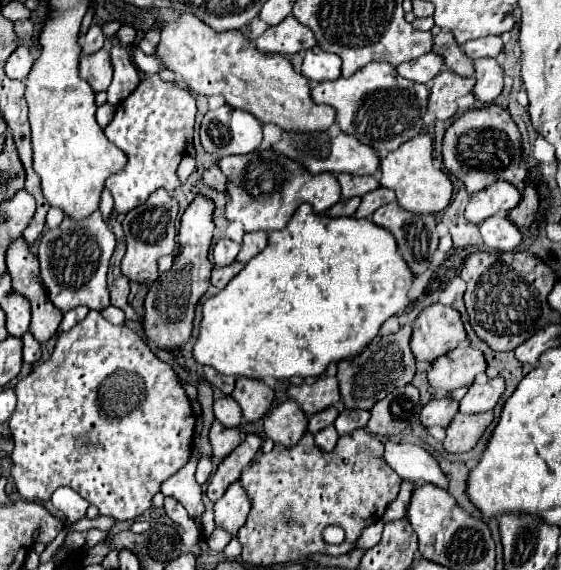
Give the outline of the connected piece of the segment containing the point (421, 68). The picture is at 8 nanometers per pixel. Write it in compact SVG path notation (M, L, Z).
M426 53L414 61L406 61L406 63L398 65L396 69L398 69L400 77L406 77L416 83L428 83L434 79L434 75L438 75L442 71L442 59L438 59L438 55L434 55L434 53Z

